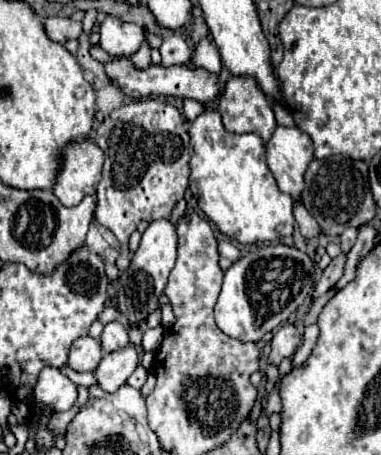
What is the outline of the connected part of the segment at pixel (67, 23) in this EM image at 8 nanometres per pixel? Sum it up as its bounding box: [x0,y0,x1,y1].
[44,17,82,43]

